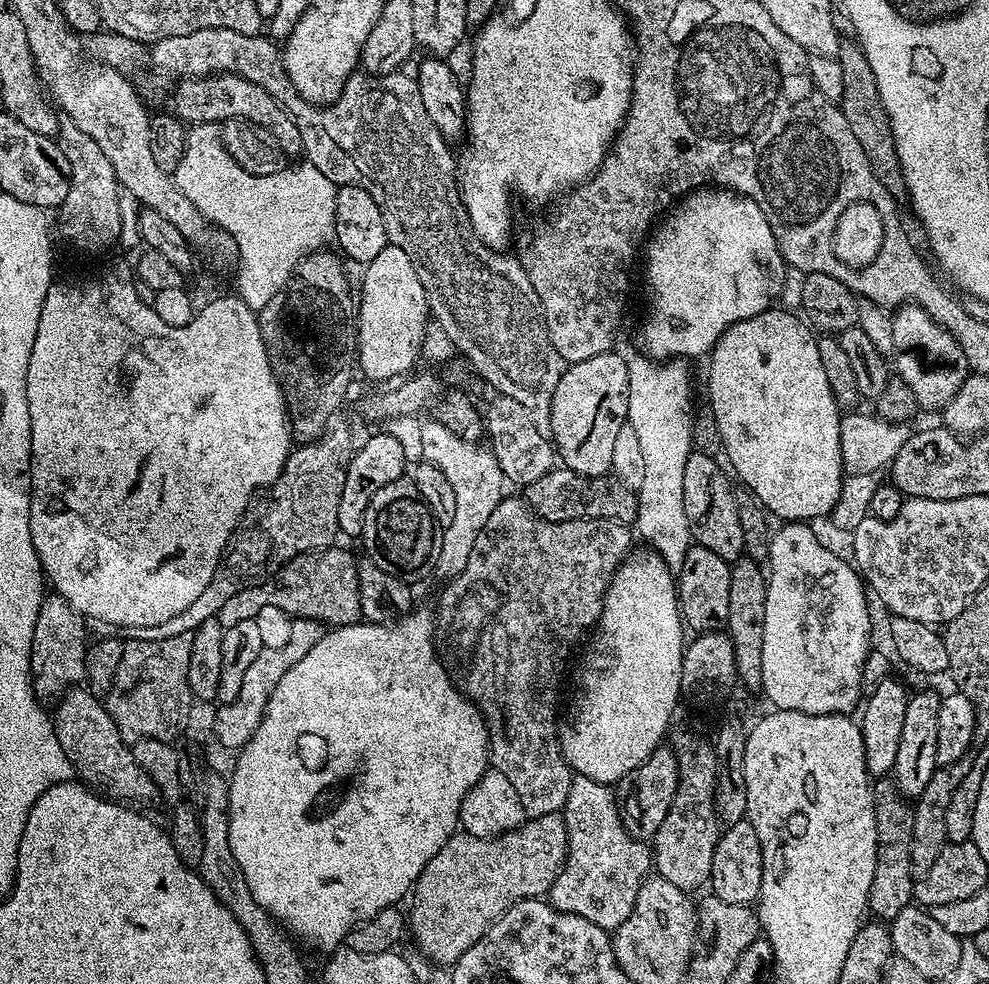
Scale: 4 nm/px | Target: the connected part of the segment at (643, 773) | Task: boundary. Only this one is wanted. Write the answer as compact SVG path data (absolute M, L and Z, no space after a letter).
M658 746L648 759L634 770L630 770L615 785L616 805L625 830L636 840L651 841L658 826L666 819L666 810L674 802L674 794L678 786L678 762L674 758L671 747Z

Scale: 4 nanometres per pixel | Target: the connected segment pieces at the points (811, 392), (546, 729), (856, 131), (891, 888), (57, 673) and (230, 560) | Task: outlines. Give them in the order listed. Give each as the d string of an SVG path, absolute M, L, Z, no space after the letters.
M773 306L767 312L754 314L754 318L731 324L707 357L707 403L718 422L723 455L732 459L731 471L744 479L743 487L780 522L812 522L815 516L827 517L839 498L841 480L846 475L840 453L842 409L826 382L817 337L797 316Z
M505 498L494 506L494 514L486 518L486 526L482 526L482 534L474 541L474 550L470 550L470 558L466 561L466 570L462 574L453 576L443 585L440 592L440 601L434 607L434 647L436 655L452 679L452 685L460 691L461 696L472 701L472 705L480 711L480 717L488 731L488 747L490 760L495 771L506 774L510 786L518 790L518 798L524 807L525 817L531 818L560 812L564 807L566 798L570 794L572 767L564 760L564 753L560 750L560 733L558 719L556 720L556 703L560 700L560 679L564 676L564 667L568 664L568 655L576 643L579 645L586 634L591 633L596 626L596 619L604 605L604 594L608 590L610 577L615 573L622 557L629 551L630 536L625 525L618 520L571 520L570 522L550 522L542 520L529 509L523 499L511 500Z
M852 38L841 39L837 60L842 71L842 98L838 101L843 117L849 123L854 138L865 151L866 160L870 162L874 176L882 182L888 193L898 202L907 199L907 188L904 182L904 173L900 168L900 160L897 158L896 144L893 141L891 128L888 124L888 116L881 104L880 91L877 88L877 80L874 78L872 67L866 58L859 43Z
M880 778L874 784L874 814L876 815L876 861L874 862L874 882L870 882L868 895L868 912L877 921L890 922L902 914L904 908L909 907L914 900L914 873L912 859L910 858L910 842L912 841L912 823L914 822L914 808L905 797L896 790L896 785L891 779Z
M55 594L45 595L42 606L38 610L38 620L34 622L34 638L32 639L32 686L37 697L57 697L64 689L76 686L84 680L84 656L88 652L90 635L84 629L85 617L66 602L66 598Z
M329 427L319 440L288 453L284 469L267 489L264 505L245 512L240 527L233 532L220 556L210 586L188 607L189 613L215 614L231 596L241 590L261 587L267 576L275 577L294 558L307 552L320 552L337 543L336 536L341 535L338 506L342 485L346 483L350 447L349 429L336 427Z

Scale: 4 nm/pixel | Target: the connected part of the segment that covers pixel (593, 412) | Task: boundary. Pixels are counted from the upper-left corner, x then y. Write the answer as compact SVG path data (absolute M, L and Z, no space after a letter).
M603 352L586 362L568 364L554 386L548 415L554 452L563 467L583 476L608 476L612 471L614 441L621 425L612 412L624 414L627 410L628 360L618 352Z

